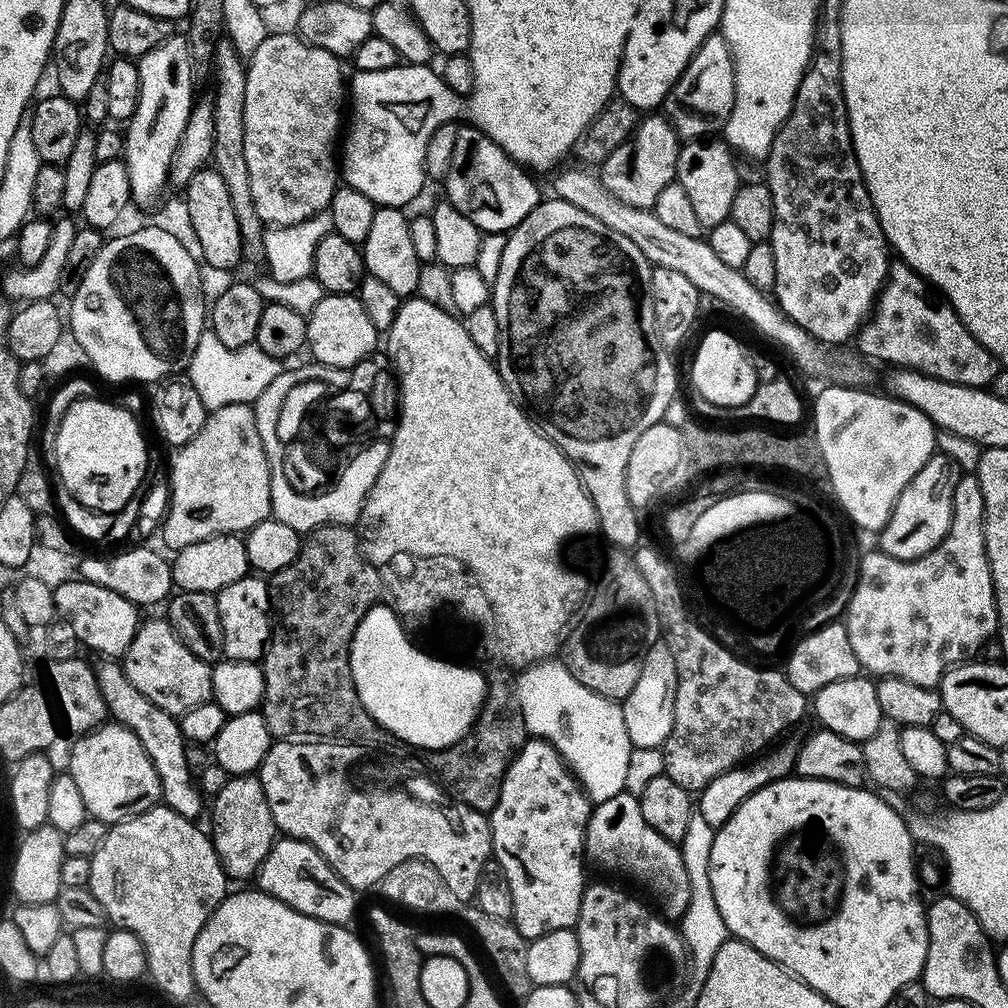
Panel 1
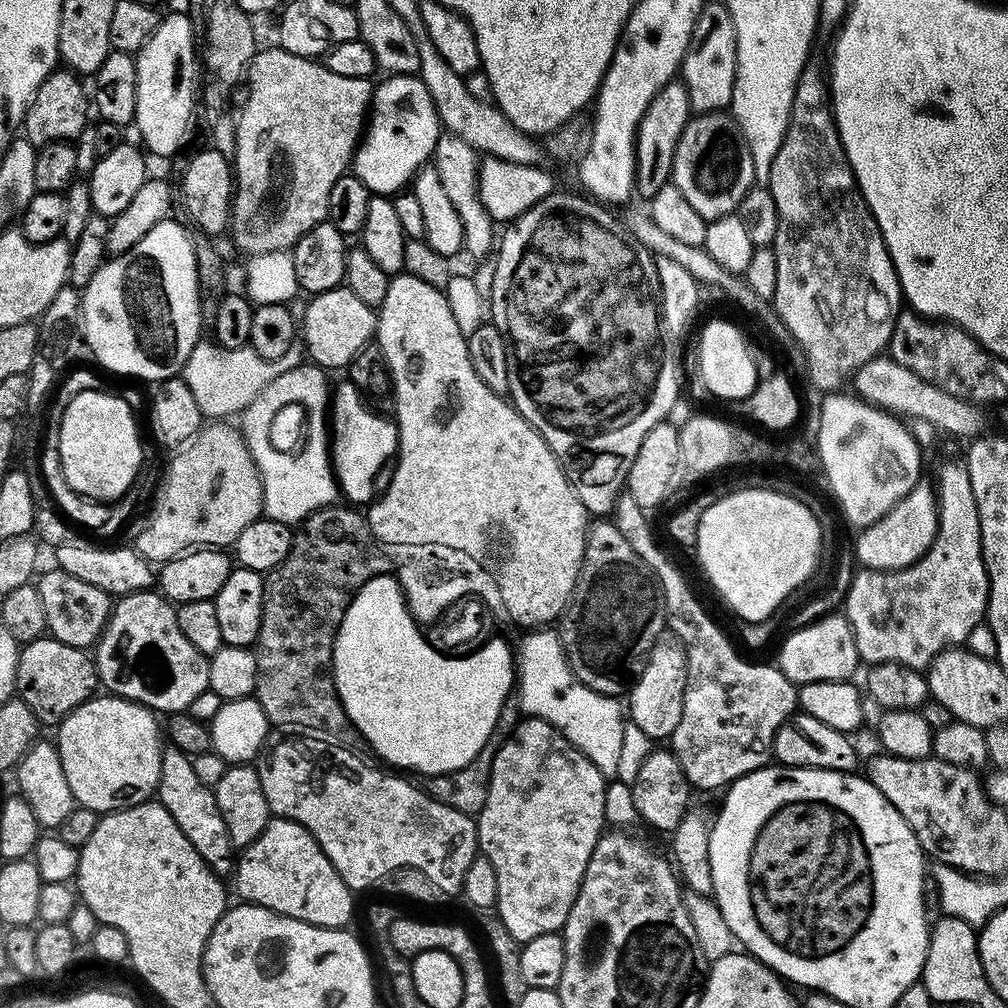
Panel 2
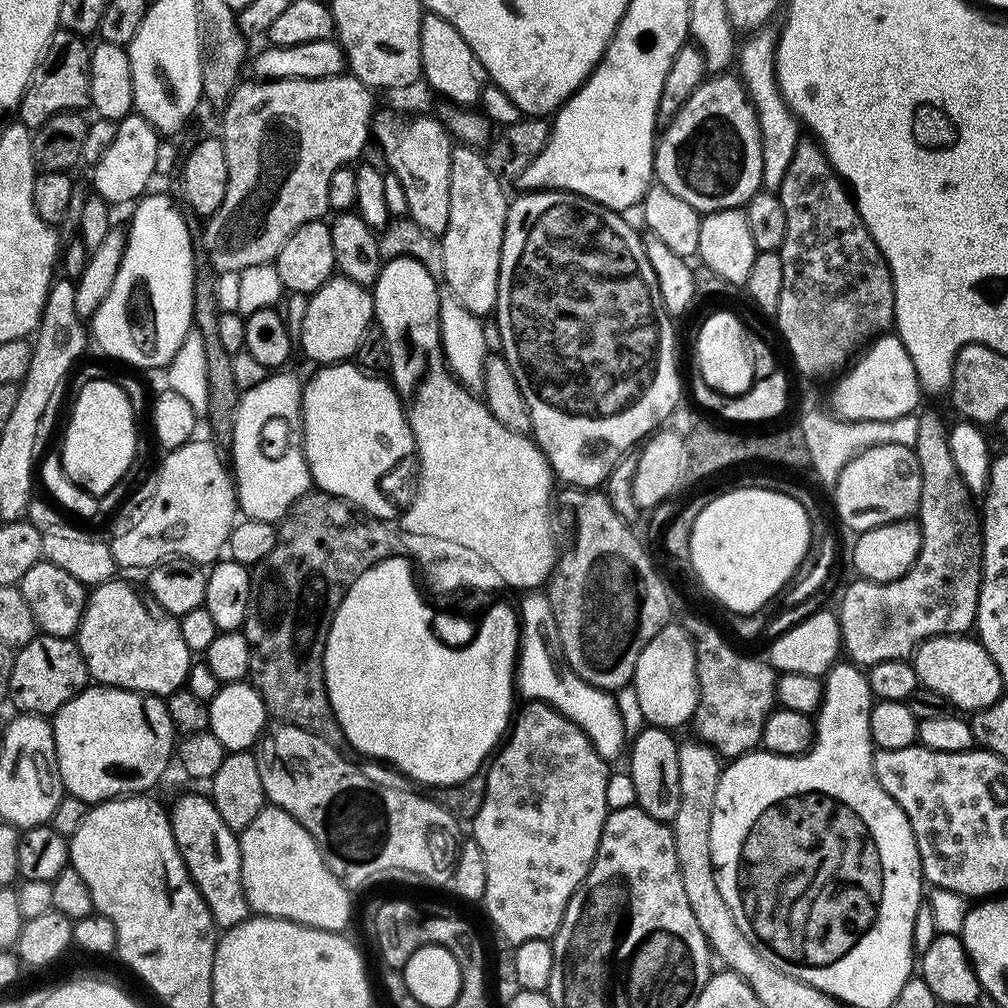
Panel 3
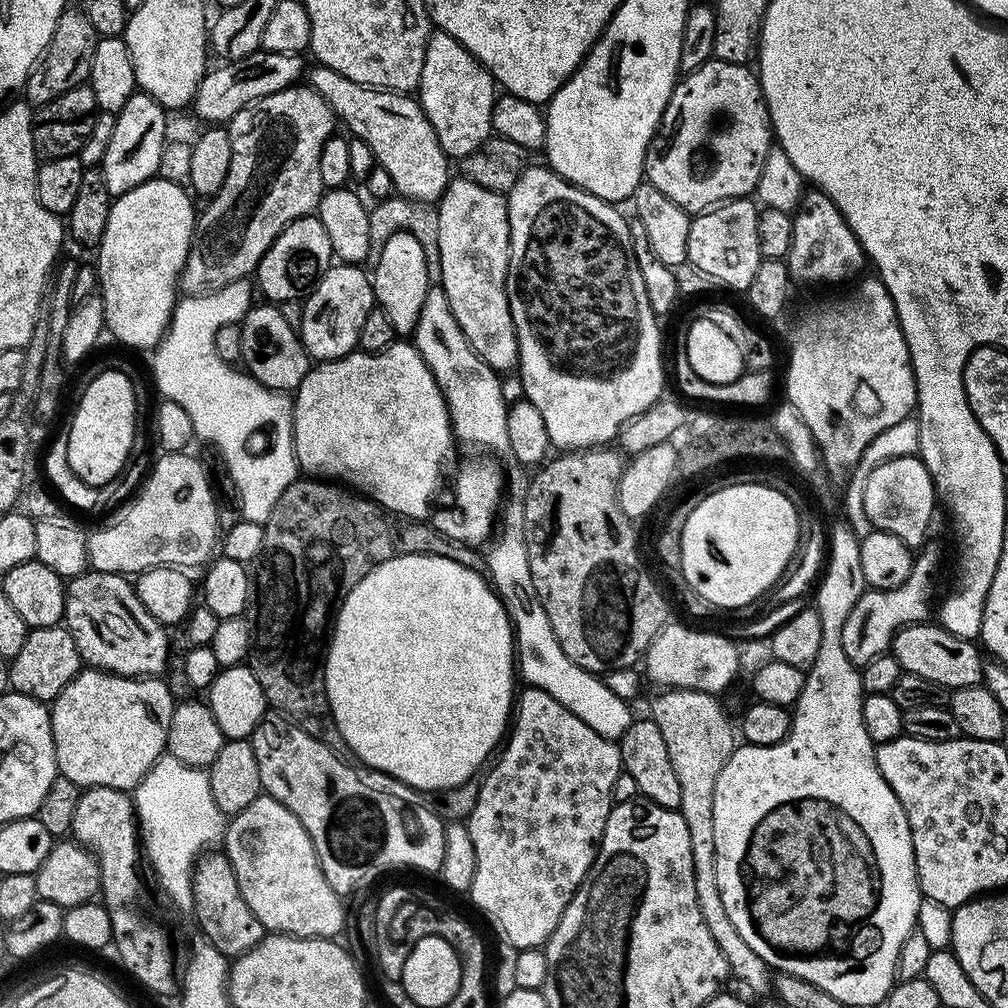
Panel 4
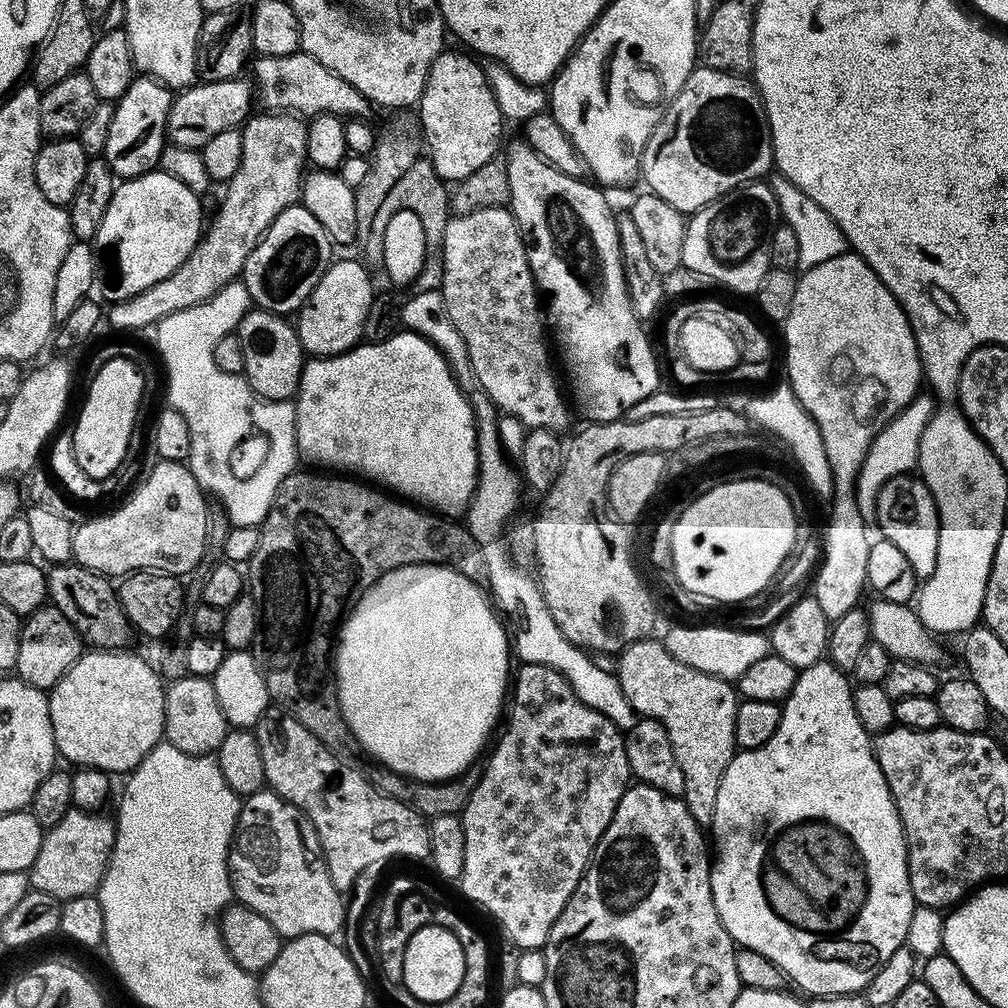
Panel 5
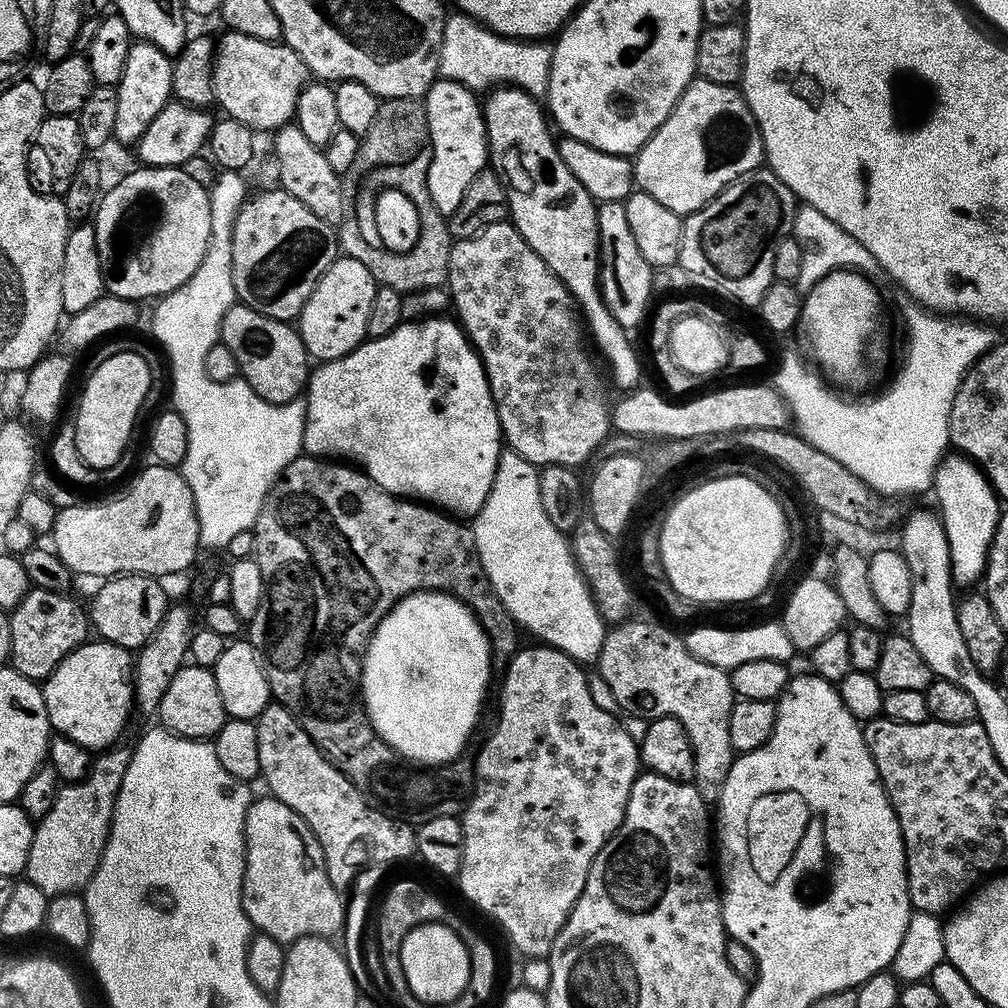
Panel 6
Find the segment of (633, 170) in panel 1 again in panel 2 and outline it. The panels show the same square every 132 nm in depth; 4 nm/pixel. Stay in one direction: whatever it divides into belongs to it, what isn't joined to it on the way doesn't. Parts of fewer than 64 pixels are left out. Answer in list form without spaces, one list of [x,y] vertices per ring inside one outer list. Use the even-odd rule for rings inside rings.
[[[679,79],[668,81],[658,94],[646,106],[636,131],[636,186],[635,191],[650,198],[669,184],[674,166],[674,150],[678,146],[678,138],[682,138],[682,130],[686,130],[688,121],[694,113],[690,106],[690,94],[686,94],[686,86]]]

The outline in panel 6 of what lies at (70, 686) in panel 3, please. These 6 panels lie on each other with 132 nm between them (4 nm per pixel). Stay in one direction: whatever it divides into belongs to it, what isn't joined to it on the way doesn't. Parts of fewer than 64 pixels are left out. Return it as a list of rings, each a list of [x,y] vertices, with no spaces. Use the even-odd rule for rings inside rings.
[[[32,586],[22,598],[22,602],[18,602],[18,606],[11,609],[8,618],[12,651],[10,664],[18,674],[43,682],[56,669],[58,662],[66,658],[66,654],[70,654],[89,639],[89,613],[85,605],[83,608],[74,597],[68,595],[67,591],[55,592]]]

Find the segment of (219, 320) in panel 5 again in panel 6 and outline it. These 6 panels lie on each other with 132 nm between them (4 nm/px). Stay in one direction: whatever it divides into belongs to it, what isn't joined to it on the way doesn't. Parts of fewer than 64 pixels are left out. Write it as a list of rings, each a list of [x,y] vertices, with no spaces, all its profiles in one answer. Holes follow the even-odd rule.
[[[220,170],[215,174],[216,181],[208,188],[210,242],[206,246],[206,254],[202,254],[198,270],[190,274],[185,284],[155,301],[156,313],[152,316],[152,332],[156,335],[155,343],[162,349],[170,365],[170,400],[172,396],[173,402],[176,403],[173,404],[175,411],[179,412],[186,422],[188,449],[182,472],[196,500],[200,543],[205,549],[208,547],[224,550],[227,549],[230,538],[234,538],[234,534],[247,532],[255,525],[256,515],[260,512],[269,487],[279,478],[284,467],[301,455],[302,429],[308,417],[308,405],[300,398],[290,401],[289,404],[267,404],[242,378],[230,382],[214,382],[206,378],[206,354],[210,351],[210,346],[214,346],[220,339],[220,323],[226,310],[237,303],[232,281],[234,221],[242,210],[244,201],[250,196],[248,184],[244,181],[244,172]]]

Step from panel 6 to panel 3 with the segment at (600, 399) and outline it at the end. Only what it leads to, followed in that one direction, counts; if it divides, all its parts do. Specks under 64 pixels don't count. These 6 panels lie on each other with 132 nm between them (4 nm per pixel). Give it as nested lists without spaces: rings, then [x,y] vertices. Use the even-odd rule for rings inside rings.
[[[456,146],[450,158],[450,222],[439,237],[442,248],[443,283],[470,310],[488,318],[496,311],[498,274],[509,197],[504,197],[501,177],[490,170],[487,155],[472,146]]]

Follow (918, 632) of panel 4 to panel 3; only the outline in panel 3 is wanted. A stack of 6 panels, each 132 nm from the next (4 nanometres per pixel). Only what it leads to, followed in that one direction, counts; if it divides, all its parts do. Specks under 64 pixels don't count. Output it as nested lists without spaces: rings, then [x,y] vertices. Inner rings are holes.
[[[964,634],[931,636],[930,639],[922,641],[911,657],[921,685],[942,694],[942,698],[952,703],[953,709],[964,714],[977,712],[986,706],[994,706],[994,702],[998,702],[1006,692],[1002,674],[998,666],[994,666],[994,658],[986,654],[979,639],[967,640],[968,638]]]

